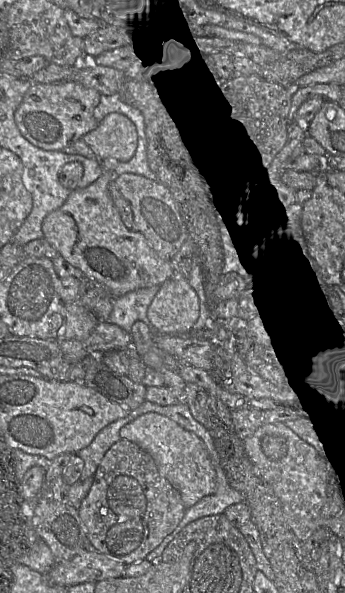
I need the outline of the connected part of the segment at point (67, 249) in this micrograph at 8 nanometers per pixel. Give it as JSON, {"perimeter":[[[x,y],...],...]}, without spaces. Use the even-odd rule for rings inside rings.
{"perimeter":[[[103,171],[101,176],[89,186],[71,190],[65,203],[45,217],[42,231],[43,238],[67,262],[80,269],[86,277],[105,285],[114,298],[119,298],[136,289],[162,285],[174,275],[174,268],[170,261],[160,258],[154,252],[141,232],[130,230],[123,223],[109,193],[109,185],[113,179],[112,173]]]}

